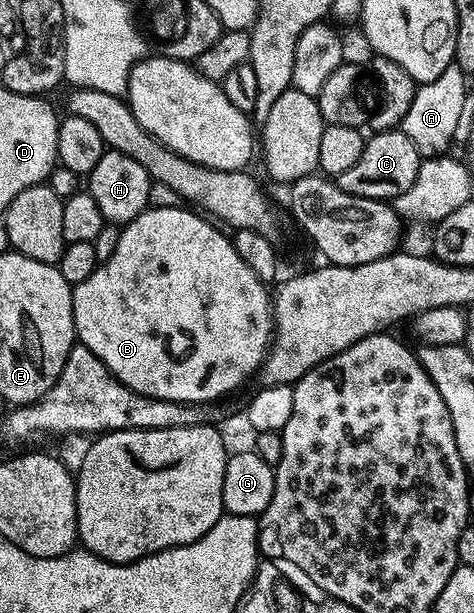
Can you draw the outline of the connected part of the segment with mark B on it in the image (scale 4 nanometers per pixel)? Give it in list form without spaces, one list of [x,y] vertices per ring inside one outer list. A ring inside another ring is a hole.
[[[148,207],[141,215],[132,221],[126,222],[119,230],[117,251],[109,255],[109,259],[96,265],[93,275],[81,283],[77,283],[71,290],[73,303],[73,319],[75,320],[75,336],[78,344],[84,345],[105,367],[111,372],[112,377],[118,379],[122,385],[129,387],[133,392],[146,397],[156,397],[162,401],[182,401],[184,403],[215,403],[217,395],[222,393],[225,398],[233,394],[238,385],[243,385],[247,377],[260,372],[261,366],[269,352],[273,340],[273,301],[269,296],[269,289],[259,277],[253,273],[237,255],[234,240],[222,233],[224,230],[218,224],[210,225],[202,221],[195,213],[187,209],[155,209]]]

